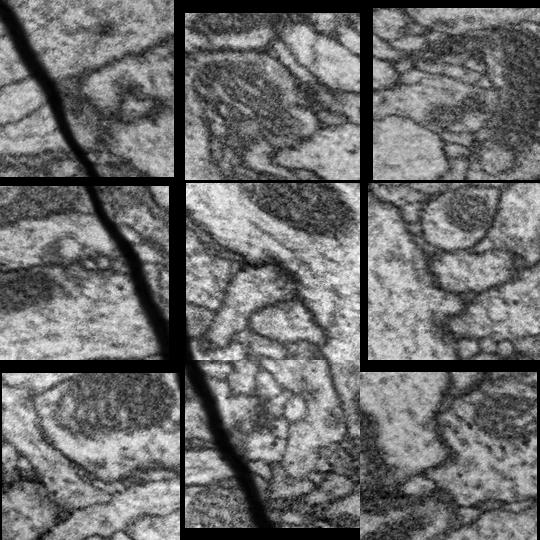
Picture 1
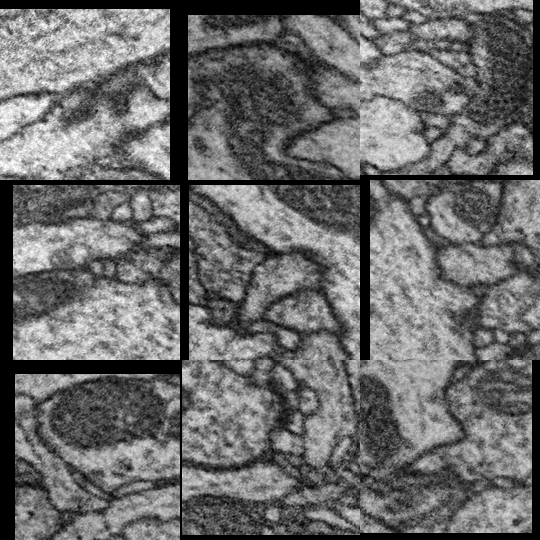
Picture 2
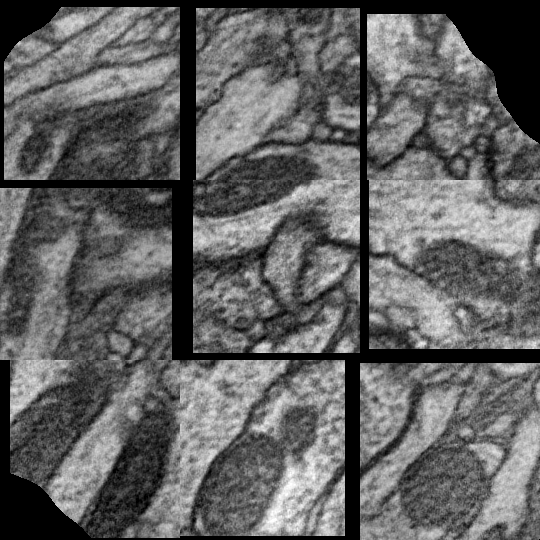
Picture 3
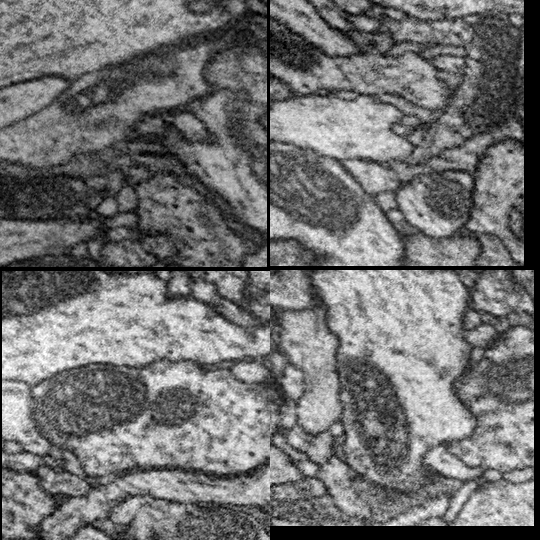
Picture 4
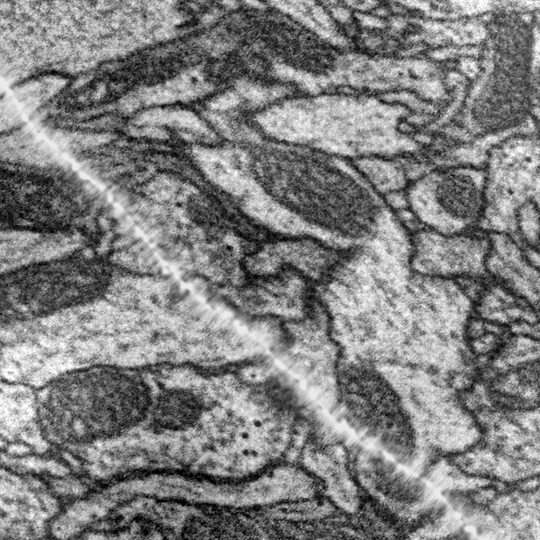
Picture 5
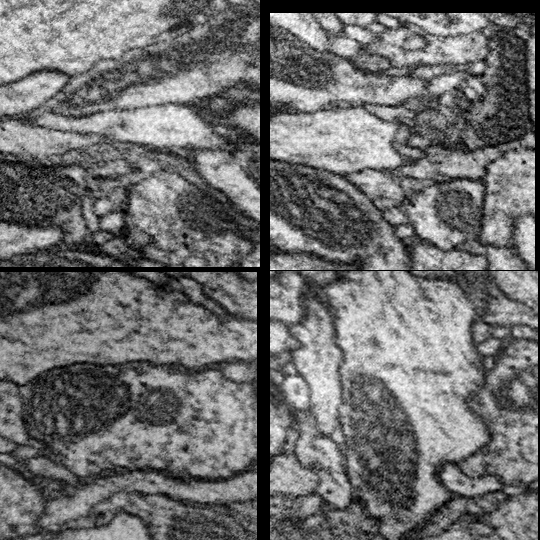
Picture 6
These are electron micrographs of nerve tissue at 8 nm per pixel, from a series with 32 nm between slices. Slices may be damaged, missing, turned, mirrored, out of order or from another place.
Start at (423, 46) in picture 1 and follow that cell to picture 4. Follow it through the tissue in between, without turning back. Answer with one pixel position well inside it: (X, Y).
(364, 24)

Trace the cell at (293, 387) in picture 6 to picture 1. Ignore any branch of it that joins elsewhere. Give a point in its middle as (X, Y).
(295, 410)

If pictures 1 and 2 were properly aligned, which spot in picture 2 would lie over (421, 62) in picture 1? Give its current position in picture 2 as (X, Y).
(410, 45)

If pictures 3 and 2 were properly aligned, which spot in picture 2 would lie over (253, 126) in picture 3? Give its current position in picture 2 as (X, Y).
(360, 144)

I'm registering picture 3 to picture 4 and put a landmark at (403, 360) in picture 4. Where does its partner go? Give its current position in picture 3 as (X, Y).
(449, 216)

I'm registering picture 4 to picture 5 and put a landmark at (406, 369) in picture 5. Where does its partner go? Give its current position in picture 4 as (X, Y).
(404, 358)

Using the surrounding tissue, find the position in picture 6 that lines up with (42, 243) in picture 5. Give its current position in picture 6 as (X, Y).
(27, 236)

